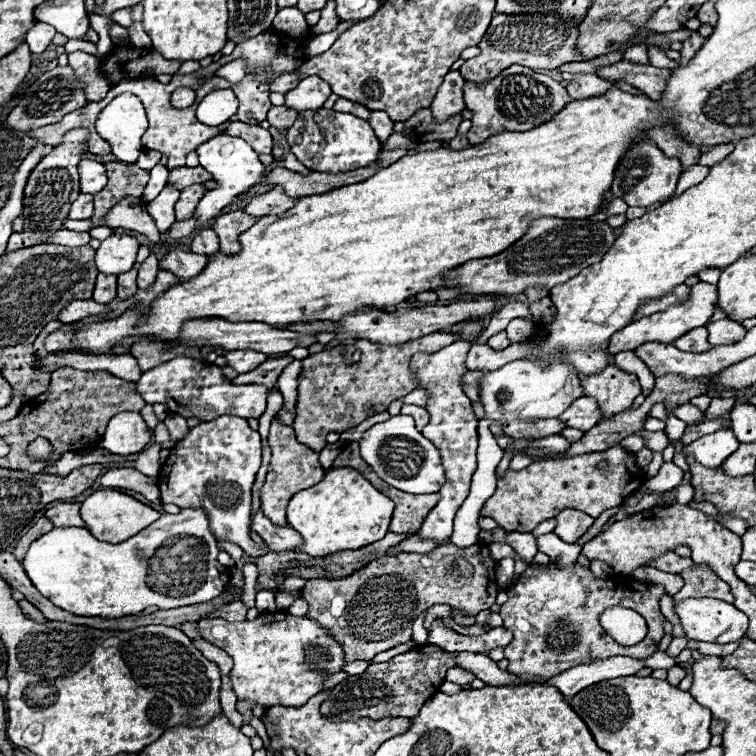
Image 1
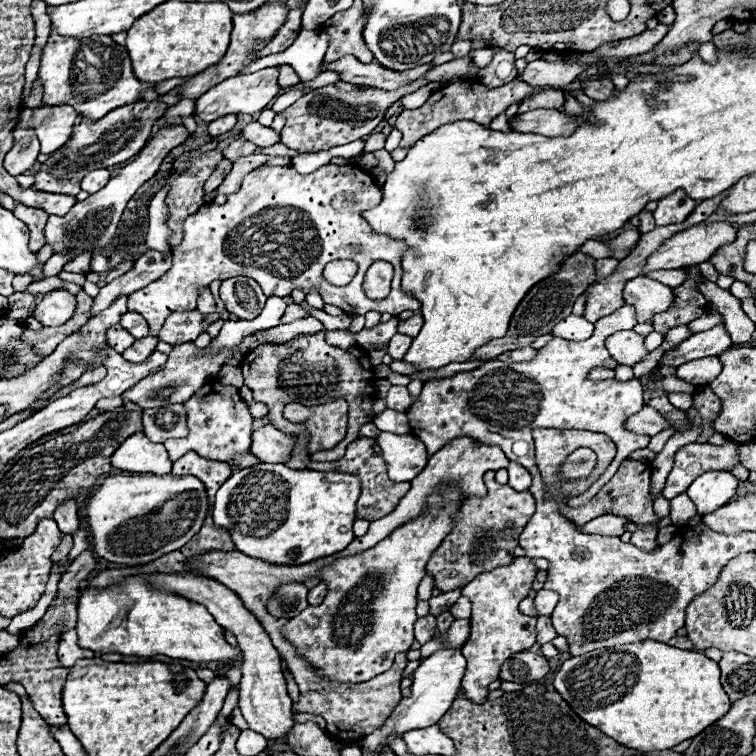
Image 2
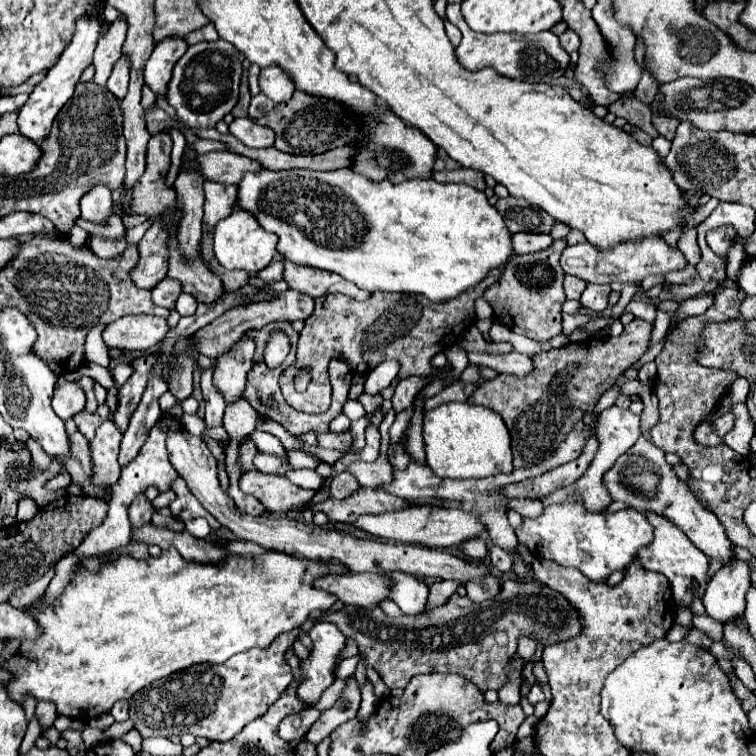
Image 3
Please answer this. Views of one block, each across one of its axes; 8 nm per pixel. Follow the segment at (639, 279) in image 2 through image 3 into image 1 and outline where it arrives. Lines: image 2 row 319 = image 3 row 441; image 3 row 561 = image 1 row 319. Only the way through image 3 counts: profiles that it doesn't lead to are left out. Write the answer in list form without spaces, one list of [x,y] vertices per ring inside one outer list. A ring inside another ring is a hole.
[[[728,318],[716,320],[716,322],[708,322],[706,324],[706,330],[708,330],[708,340],[710,340],[712,346],[738,342],[746,334],[746,328],[740,322],[728,320]]]

